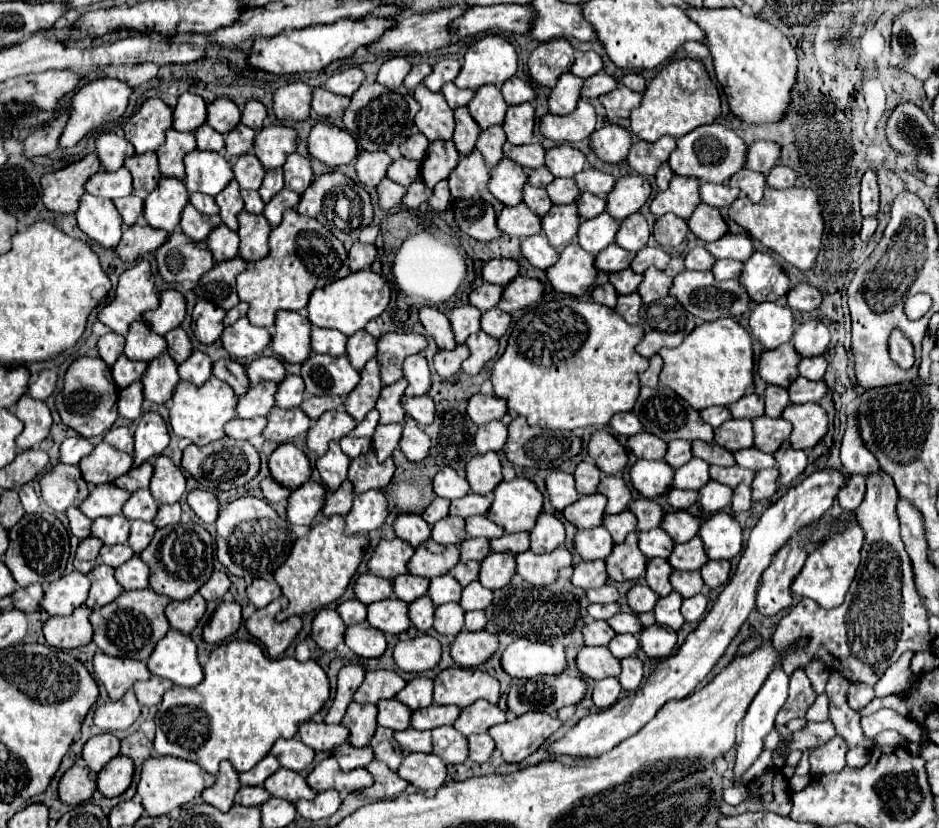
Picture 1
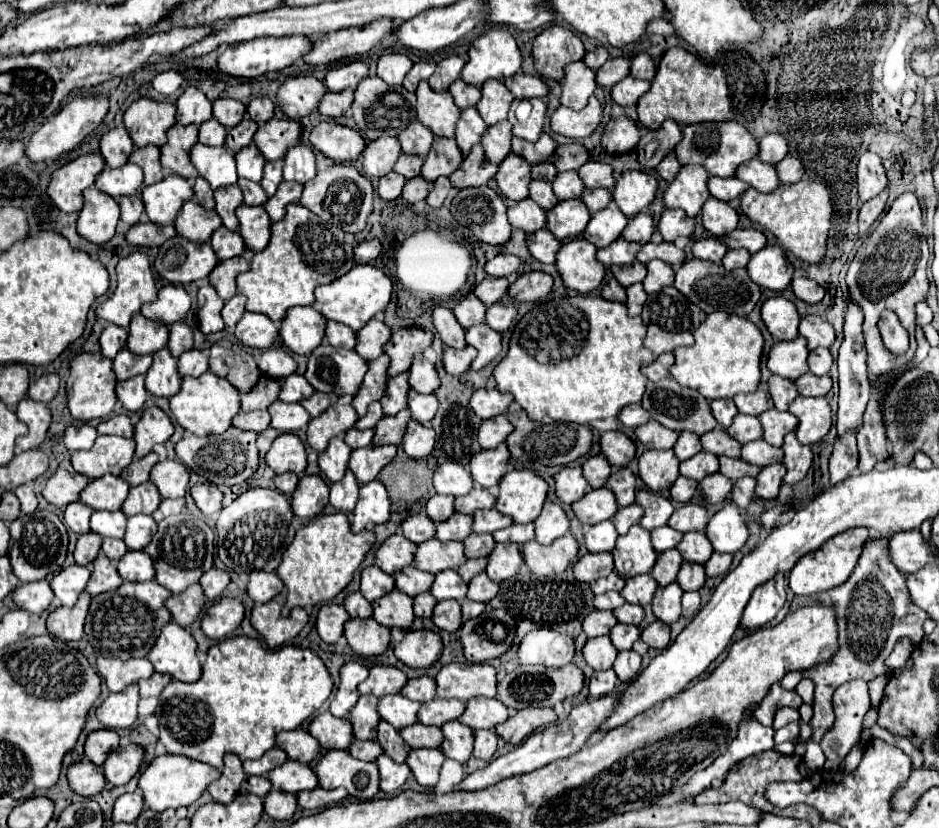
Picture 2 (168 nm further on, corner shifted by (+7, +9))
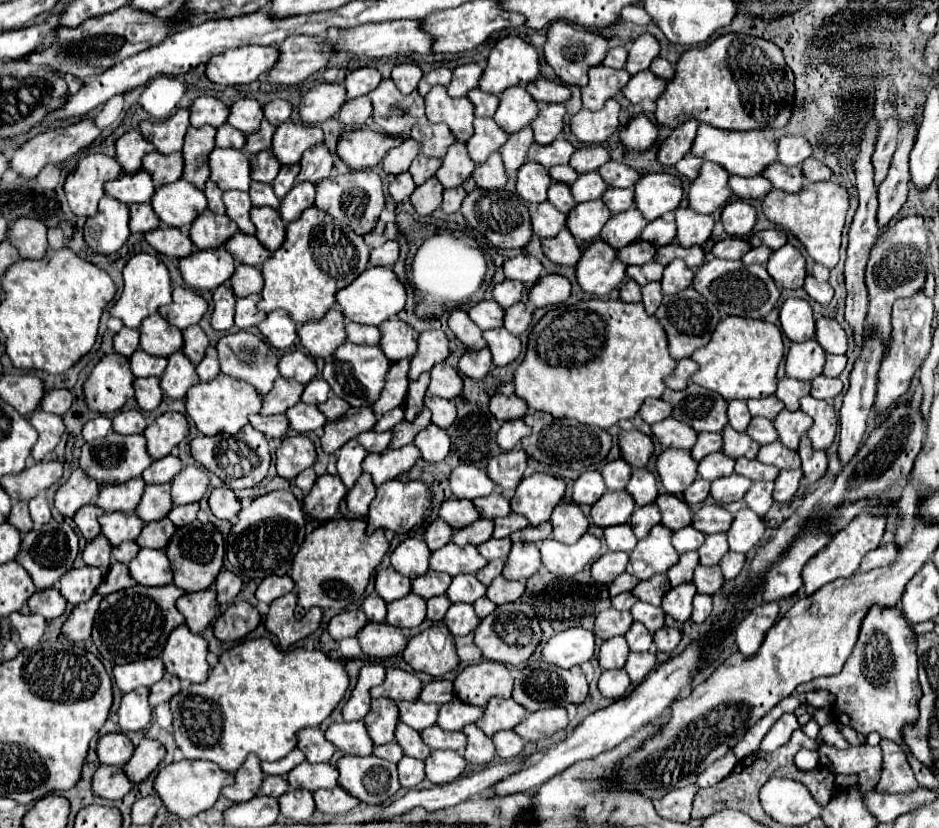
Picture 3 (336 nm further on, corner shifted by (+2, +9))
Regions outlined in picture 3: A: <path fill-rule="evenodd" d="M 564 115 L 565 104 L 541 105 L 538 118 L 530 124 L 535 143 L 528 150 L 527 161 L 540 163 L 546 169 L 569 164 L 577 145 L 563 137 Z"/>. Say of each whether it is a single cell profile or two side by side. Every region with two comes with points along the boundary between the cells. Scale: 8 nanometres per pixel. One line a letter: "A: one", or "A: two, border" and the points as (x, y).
A: two, border (562, 136), (557, 136), (548, 145), (535, 143)

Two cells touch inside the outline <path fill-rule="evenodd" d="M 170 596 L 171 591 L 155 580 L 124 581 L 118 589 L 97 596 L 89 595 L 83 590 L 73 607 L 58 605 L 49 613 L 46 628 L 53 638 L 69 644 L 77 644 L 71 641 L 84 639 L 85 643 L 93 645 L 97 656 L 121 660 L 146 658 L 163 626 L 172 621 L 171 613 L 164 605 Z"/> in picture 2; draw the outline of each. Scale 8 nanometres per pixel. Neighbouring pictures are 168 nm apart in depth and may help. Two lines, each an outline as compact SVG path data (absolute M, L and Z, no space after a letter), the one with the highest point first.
M155 580L144 582L124 581L118 589L92 596L84 624L84 641L93 645L97 656L121 660L146 658L158 639L161 629L172 621L164 601L172 596Z
M85 590L79 594L73 607L58 605L47 617L47 631L53 638L59 638L69 644L77 644L71 641L83 641L85 618L88 615L92 595Z

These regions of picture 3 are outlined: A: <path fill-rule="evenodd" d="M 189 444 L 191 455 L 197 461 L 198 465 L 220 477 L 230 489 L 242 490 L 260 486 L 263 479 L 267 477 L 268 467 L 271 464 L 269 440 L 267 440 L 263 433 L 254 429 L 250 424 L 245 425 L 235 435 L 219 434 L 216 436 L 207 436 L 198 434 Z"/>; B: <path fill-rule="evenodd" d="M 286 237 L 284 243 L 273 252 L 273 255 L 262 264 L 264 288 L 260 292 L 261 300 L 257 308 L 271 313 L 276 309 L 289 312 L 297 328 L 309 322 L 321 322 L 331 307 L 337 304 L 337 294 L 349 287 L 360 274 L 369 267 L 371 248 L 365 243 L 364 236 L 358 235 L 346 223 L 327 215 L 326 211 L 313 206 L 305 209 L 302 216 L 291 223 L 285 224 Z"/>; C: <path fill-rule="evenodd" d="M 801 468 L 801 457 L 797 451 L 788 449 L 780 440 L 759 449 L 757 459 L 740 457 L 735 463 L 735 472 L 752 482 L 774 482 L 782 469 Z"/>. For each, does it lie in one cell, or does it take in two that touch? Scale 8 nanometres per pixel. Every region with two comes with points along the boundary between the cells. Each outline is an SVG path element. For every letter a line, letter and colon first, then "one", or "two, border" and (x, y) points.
A: one
B: one
C: two, border (757, 457), (760, 461), (772, 464), (779, 470)

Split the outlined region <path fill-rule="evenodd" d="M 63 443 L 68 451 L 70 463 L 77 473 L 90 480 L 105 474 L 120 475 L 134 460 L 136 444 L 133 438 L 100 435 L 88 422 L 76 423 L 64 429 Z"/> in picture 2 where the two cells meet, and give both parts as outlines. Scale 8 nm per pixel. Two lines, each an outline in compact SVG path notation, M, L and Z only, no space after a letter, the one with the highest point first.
M88 422L76 423L64 429L63 443L68 454L89 451L95 443L98 431Z
M98 434L89 451L76 451L69 458L77 473L92 480L105 474L120 475L134 460L135 449L133 438Z

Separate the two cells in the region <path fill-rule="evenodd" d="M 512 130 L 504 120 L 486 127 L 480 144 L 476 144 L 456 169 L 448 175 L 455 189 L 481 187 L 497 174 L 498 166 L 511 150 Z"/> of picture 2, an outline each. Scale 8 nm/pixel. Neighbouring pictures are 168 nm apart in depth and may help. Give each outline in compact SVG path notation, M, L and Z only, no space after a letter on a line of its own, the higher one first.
M507 120L486 127L480 139L485 158L495 166L499 166L503 158L512 152L511 138L512 130Z
M476 144L472 147L471 152L464 155L460 167L448 175L448 178L451 186L455 189L478 188L494 178L497 171L498 166L485 158L481 144Z

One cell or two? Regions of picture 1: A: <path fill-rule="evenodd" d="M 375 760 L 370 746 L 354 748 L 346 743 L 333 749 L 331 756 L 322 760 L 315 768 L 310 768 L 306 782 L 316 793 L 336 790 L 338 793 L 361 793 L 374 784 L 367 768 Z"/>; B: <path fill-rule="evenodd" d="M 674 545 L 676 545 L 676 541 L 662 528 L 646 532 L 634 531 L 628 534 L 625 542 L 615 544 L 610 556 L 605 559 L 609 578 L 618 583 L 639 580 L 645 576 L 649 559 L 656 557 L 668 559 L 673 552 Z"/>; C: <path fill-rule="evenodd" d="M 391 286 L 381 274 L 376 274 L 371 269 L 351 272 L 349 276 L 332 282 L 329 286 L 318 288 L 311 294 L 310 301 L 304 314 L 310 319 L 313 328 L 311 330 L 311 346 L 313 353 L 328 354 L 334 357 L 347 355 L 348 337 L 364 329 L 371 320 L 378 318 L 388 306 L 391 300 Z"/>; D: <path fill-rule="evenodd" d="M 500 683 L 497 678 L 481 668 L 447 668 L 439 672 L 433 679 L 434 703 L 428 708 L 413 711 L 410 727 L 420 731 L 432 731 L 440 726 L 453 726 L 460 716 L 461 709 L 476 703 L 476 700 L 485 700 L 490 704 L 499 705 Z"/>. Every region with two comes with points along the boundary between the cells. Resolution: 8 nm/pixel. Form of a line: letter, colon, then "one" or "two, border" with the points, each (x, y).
A: two, border (331, 754), (339, 767), (344, 771), (350, 771), (357, 767), (364, 767), (366, 769)
B: two, border (639, 532), (637, 545), (649, 558)
C: two, border (313, 327), (316, 325), (337, 329), (348, 336)
D: two, border (434, 703), (441, 705), (455, 704), (460, 709)

